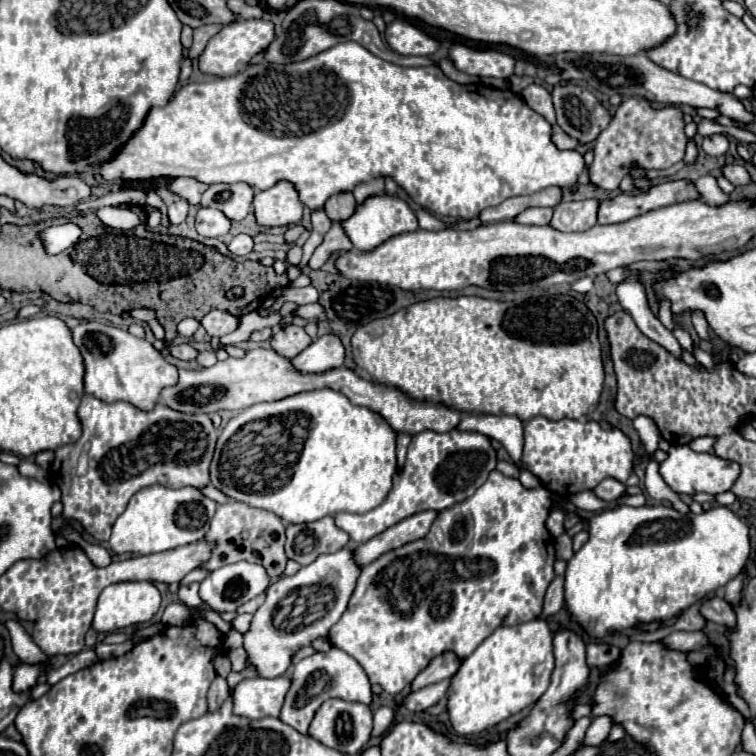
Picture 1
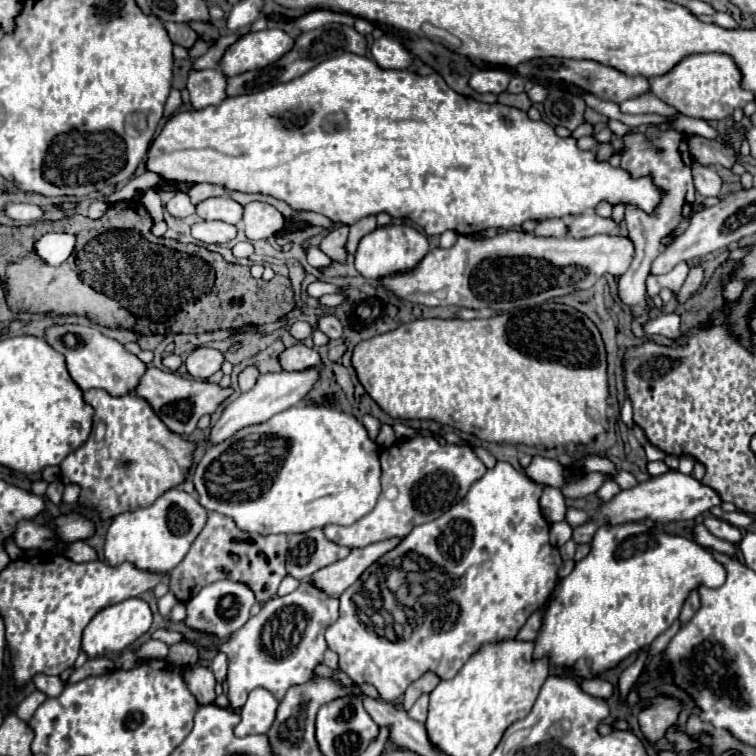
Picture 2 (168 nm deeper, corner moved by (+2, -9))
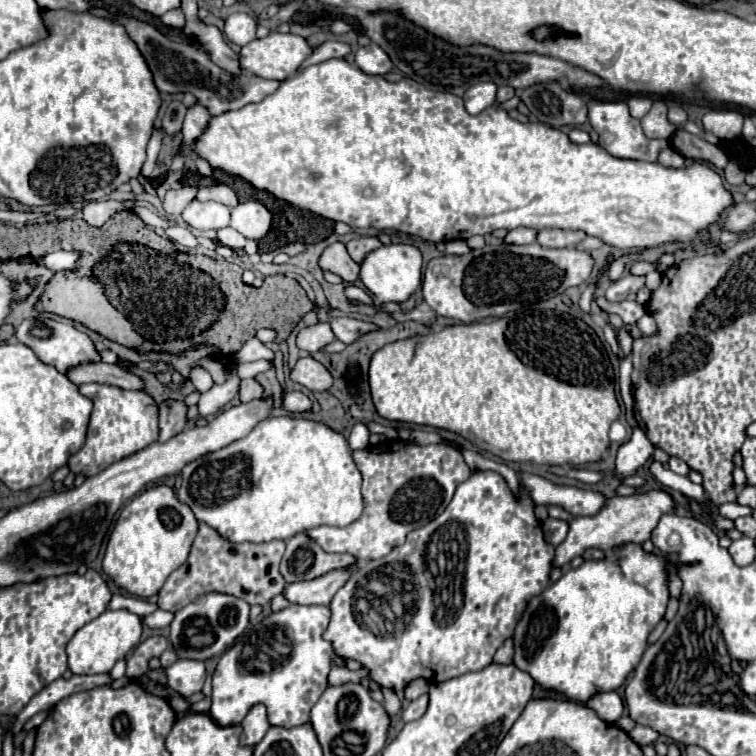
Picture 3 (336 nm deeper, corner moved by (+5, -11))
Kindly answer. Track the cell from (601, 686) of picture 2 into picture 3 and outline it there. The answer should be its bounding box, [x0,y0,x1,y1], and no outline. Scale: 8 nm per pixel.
[586,692,624,722]

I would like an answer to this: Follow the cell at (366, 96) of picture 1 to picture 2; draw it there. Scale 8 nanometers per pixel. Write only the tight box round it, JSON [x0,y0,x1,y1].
[145,54,661,234]

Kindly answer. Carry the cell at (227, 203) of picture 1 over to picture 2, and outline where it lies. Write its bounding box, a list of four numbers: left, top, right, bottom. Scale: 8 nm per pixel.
[197,194,243,224]

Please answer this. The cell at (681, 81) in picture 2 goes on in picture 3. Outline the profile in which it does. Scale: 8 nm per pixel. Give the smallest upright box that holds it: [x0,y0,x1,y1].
[640,102,674,138]

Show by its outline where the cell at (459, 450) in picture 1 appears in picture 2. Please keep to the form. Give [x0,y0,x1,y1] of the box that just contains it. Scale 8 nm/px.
[325,436,485,548]

